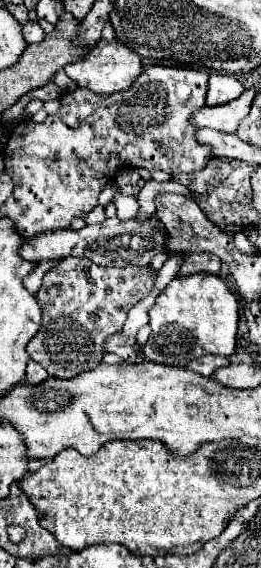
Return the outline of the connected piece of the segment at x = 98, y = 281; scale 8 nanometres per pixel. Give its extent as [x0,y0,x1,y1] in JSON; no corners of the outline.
[27,258,157,378]

